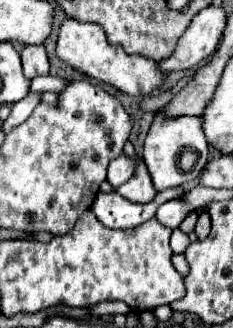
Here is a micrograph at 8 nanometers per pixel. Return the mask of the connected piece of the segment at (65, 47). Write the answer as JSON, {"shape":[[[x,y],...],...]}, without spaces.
{"shape":[[[66,19],[58,29],[58,41],[56,41],[56,55],[76,71],[94,77],[102,83],[108,83],[128,95],[148,95],[152,89],[156,89],[164,73],[158,71],[158,63],[140,55],[128,55],[120,45],[110,45],[106,41],[104,29],[96,23],[82,23],[76,19]]]}

